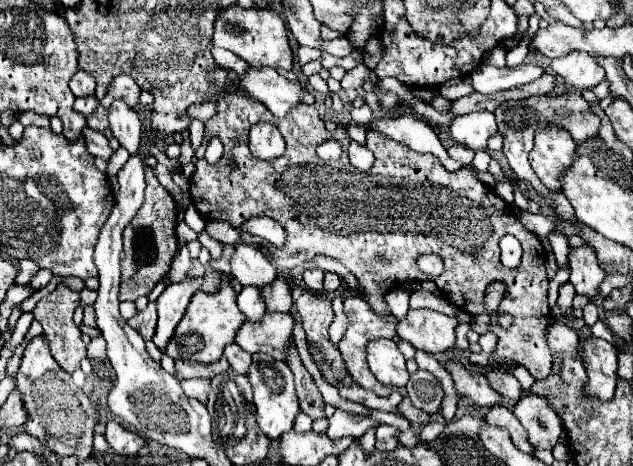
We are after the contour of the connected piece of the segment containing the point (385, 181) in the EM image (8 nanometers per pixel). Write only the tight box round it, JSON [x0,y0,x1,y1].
[191,92,553,380]

